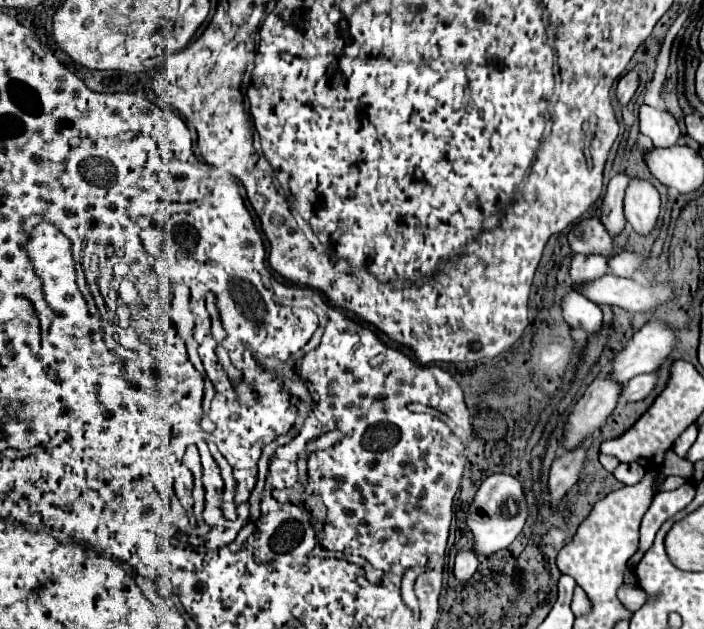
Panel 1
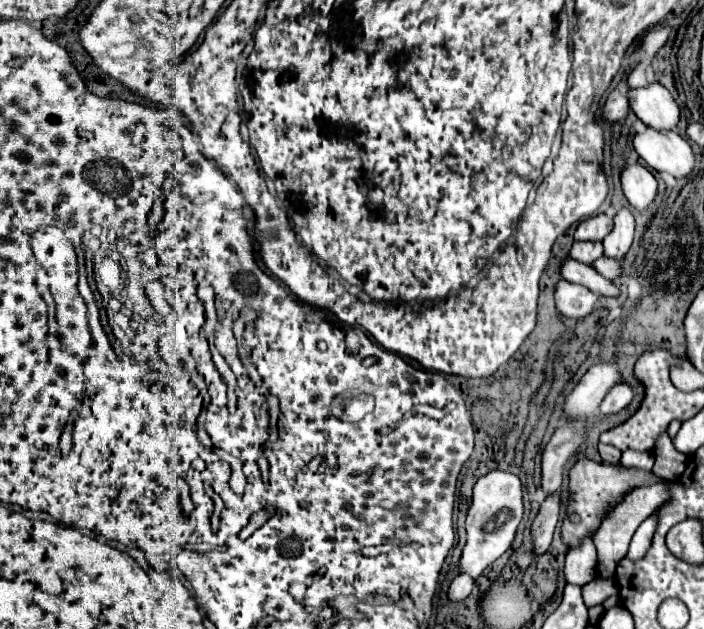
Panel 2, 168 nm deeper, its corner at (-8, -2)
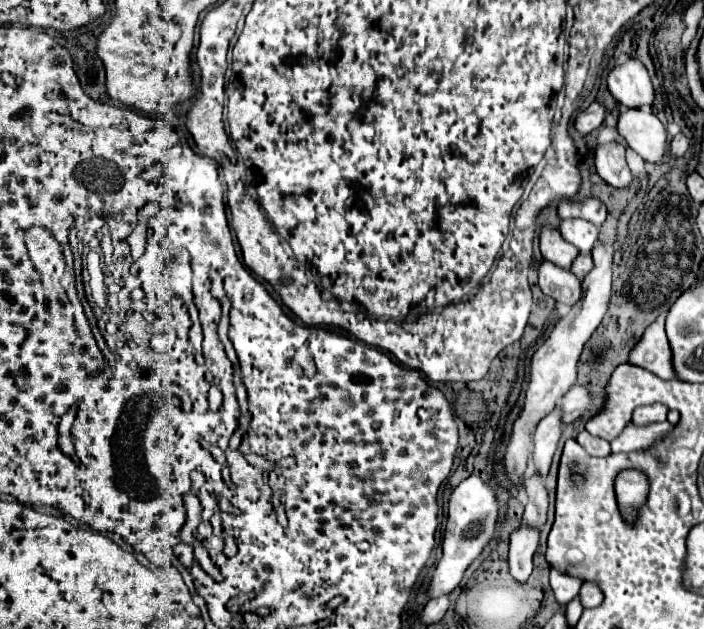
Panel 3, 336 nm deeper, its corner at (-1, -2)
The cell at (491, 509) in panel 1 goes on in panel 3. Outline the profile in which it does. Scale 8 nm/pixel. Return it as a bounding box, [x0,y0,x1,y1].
[425,476,497,600]

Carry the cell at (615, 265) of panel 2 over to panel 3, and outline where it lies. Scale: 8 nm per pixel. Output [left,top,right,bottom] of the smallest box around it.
[571,254,593,280]

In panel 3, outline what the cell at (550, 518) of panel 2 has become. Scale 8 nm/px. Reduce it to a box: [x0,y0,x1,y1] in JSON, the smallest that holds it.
[509,528,539,582]

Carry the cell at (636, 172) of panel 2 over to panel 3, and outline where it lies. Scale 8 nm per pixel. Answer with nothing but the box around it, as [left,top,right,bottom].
[595,140,633,188]

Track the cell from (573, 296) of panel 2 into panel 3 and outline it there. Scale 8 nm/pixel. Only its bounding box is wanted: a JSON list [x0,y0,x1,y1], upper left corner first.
[539,258,581,306]

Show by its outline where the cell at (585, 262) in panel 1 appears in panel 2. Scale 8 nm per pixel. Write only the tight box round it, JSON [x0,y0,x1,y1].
[570,242,604,264]

